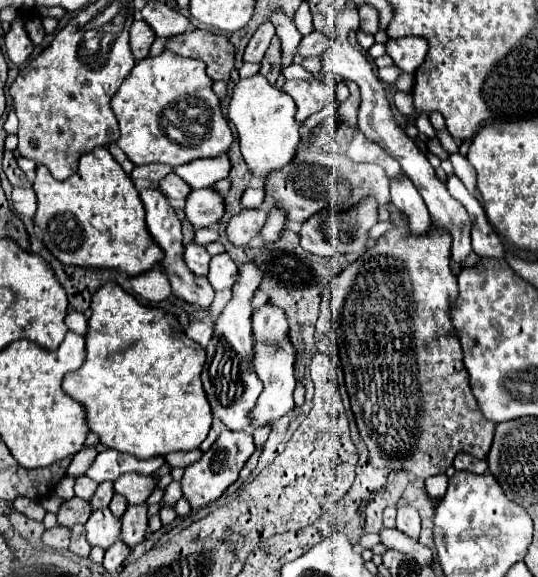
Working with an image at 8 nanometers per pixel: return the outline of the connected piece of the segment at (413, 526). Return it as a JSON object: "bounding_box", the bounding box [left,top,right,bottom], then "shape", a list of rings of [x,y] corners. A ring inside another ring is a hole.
{"bounding_box":[397,505,421,539],"shape":[[[411,505],[397,507],[397,529],[399,531],[417,539],[419,537],[419,527],[421,527],[421,519],[419,519],[419,513],[417,513],[415,507],[411,507]]]}

